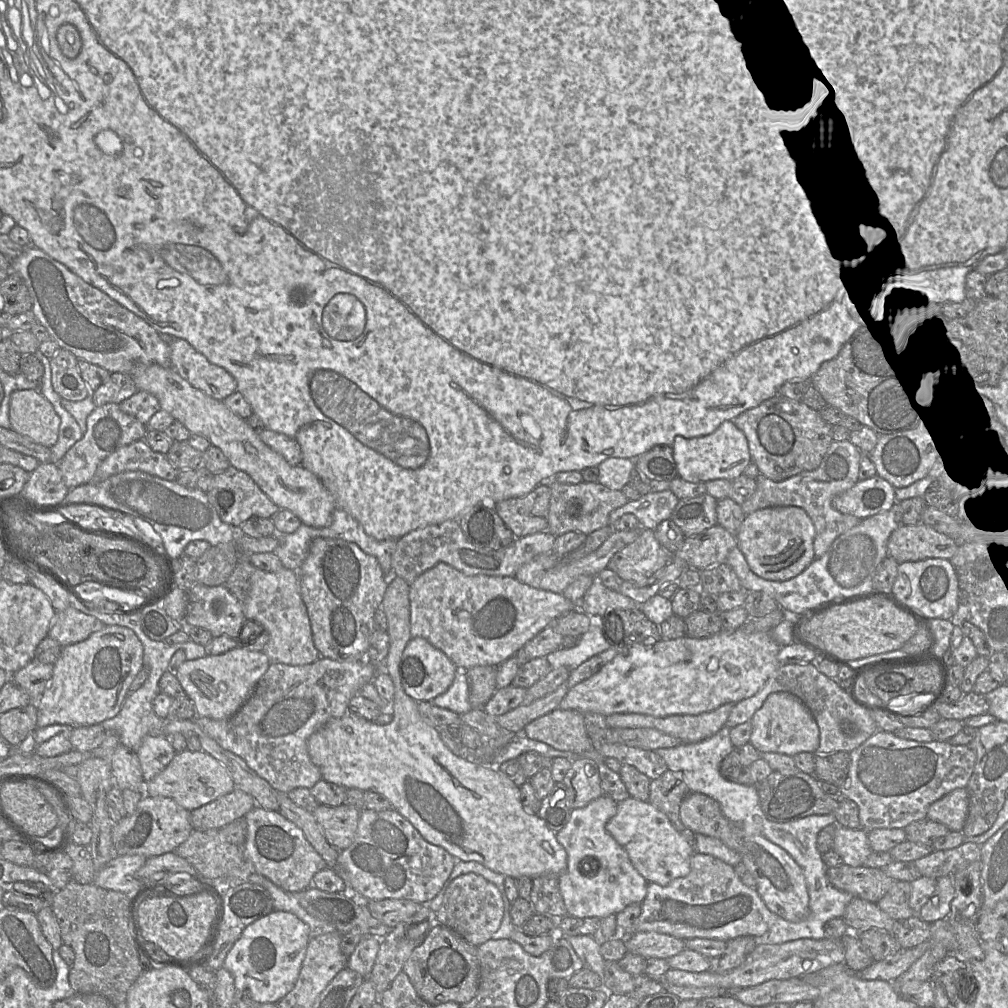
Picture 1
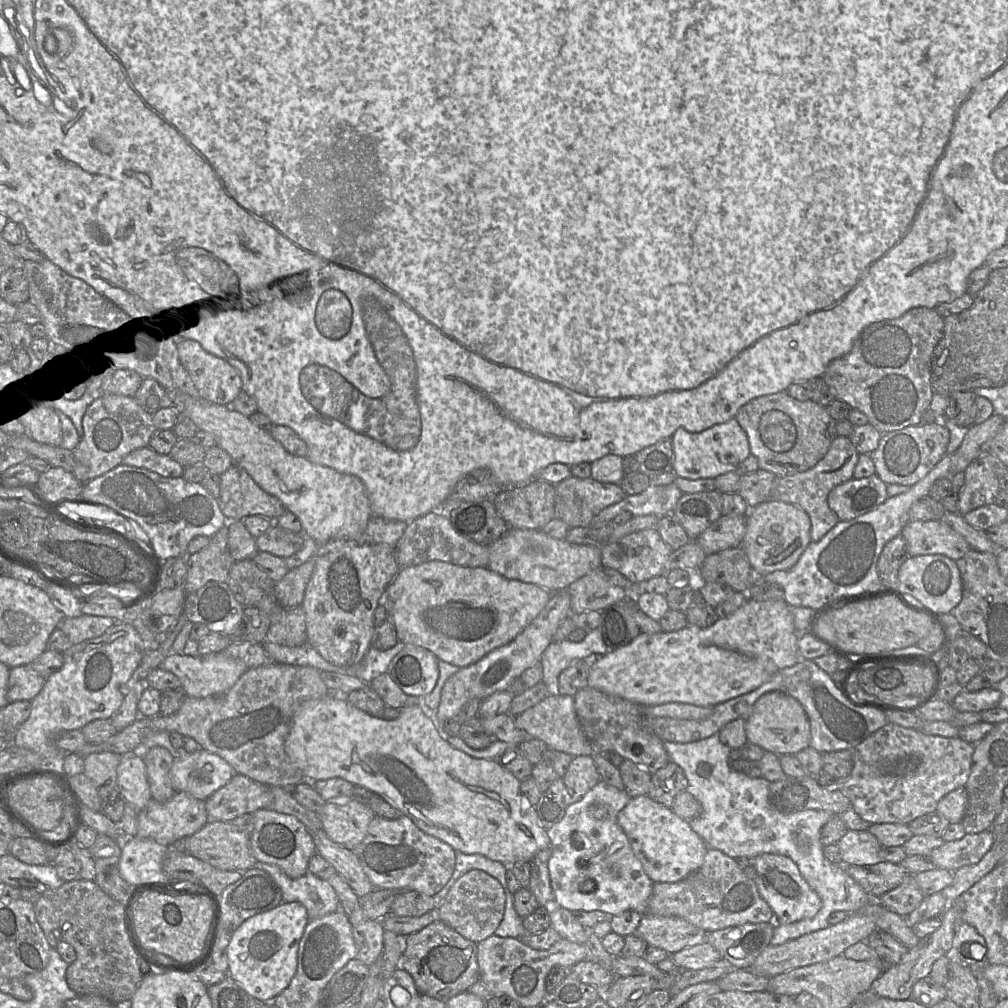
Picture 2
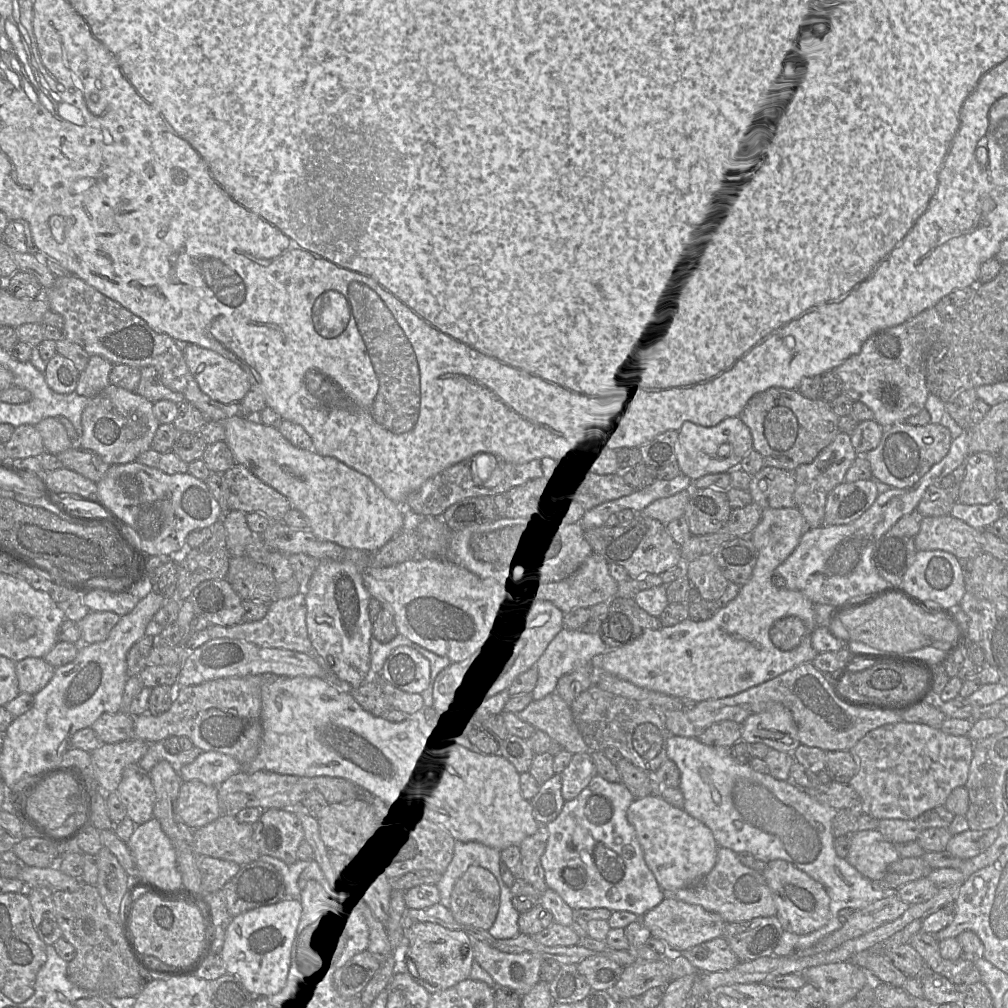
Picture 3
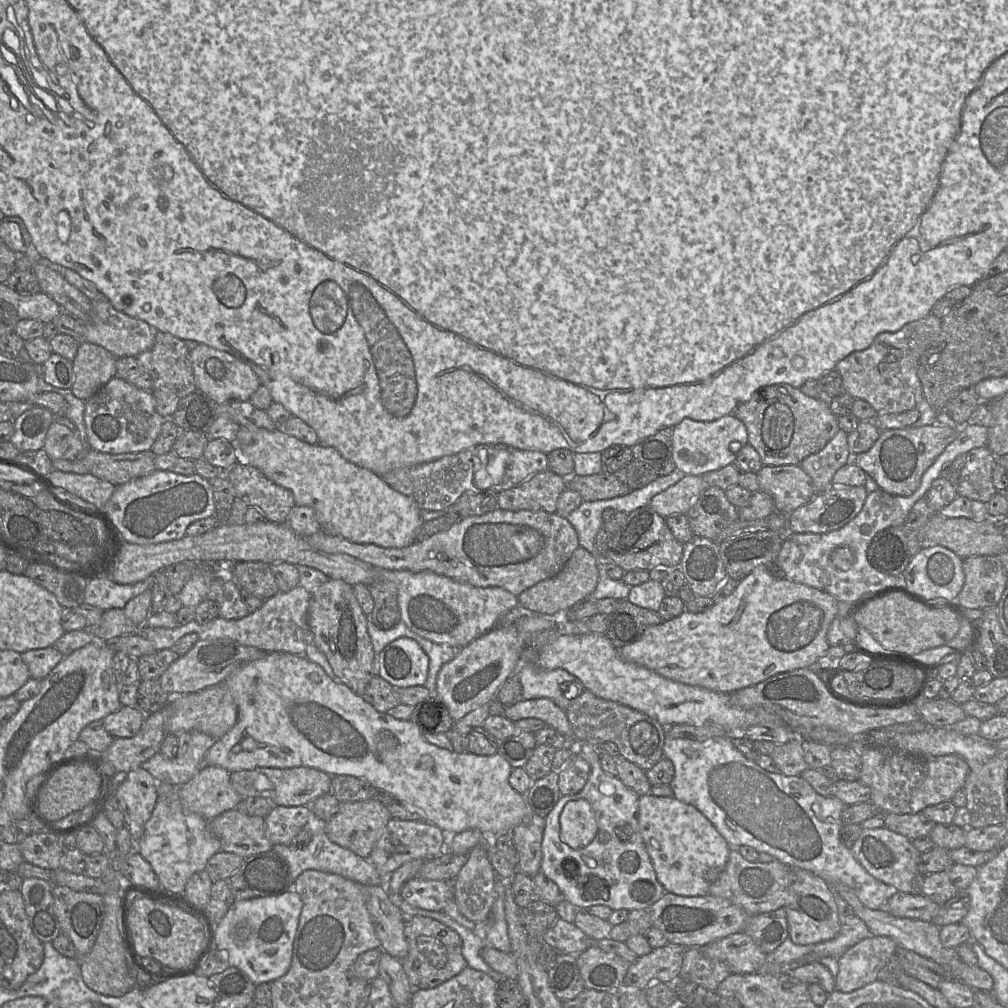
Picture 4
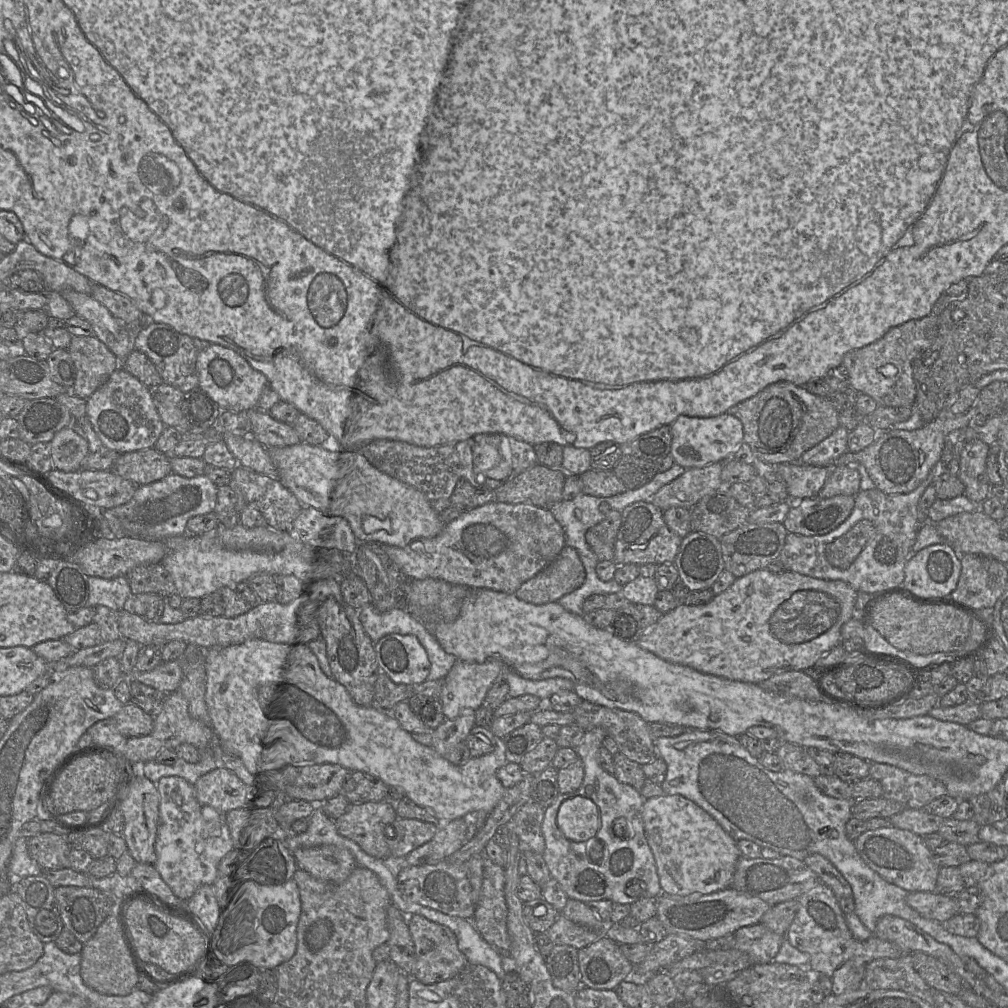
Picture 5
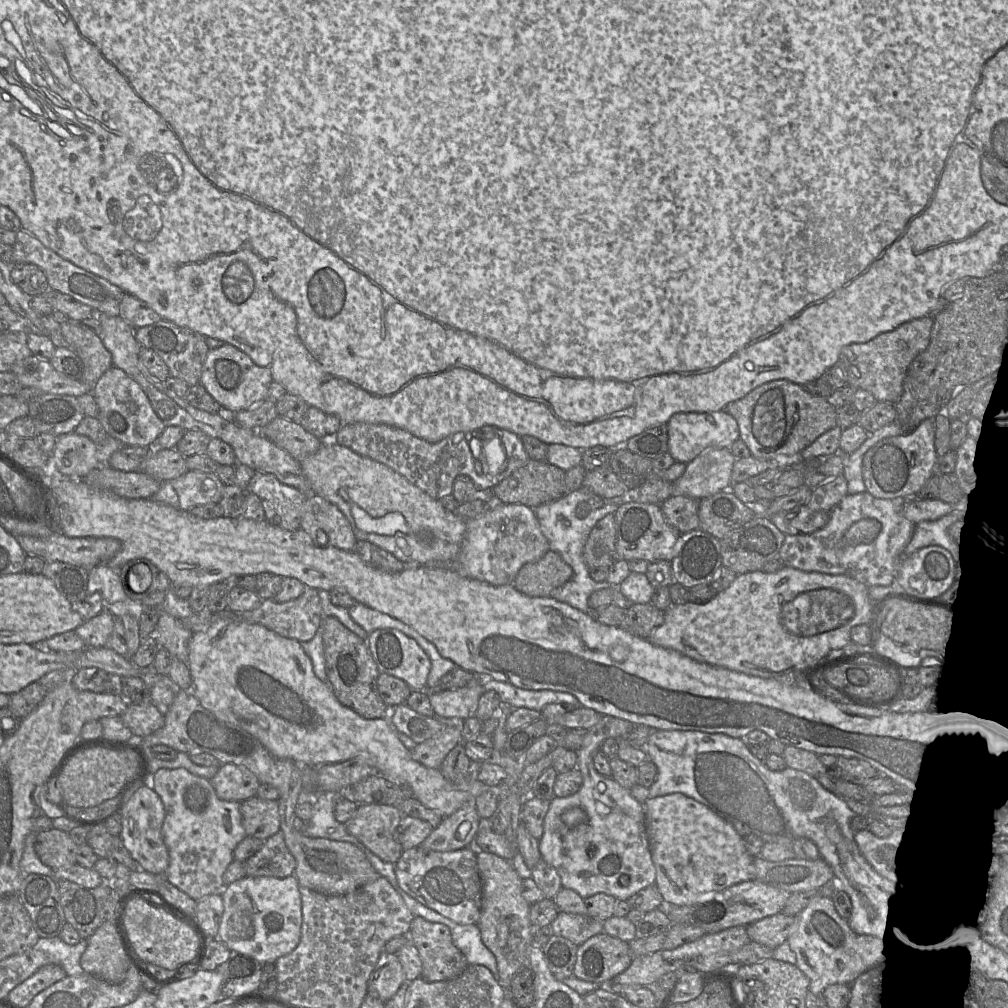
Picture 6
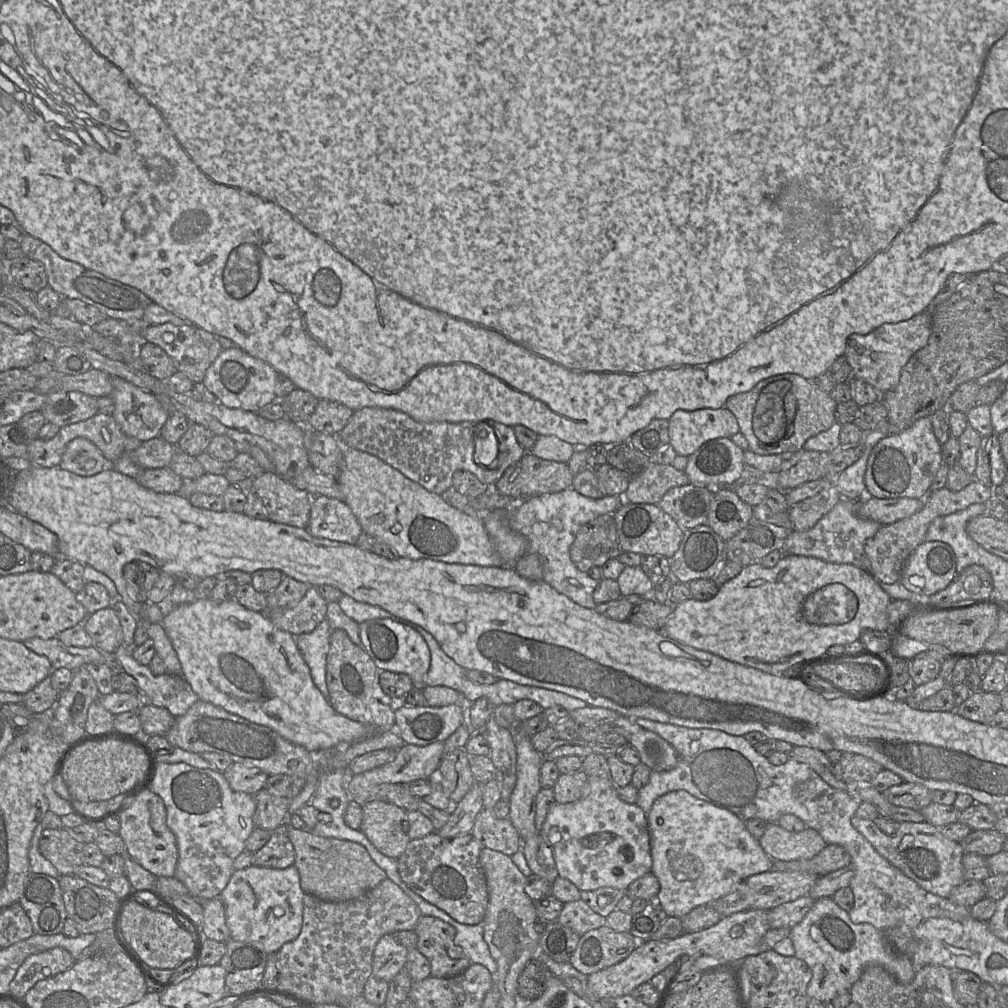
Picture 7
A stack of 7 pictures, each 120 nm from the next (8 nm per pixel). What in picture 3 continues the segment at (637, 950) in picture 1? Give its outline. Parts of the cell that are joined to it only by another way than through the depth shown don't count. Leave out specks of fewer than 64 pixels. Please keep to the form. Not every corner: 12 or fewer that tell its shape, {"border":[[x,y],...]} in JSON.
{"border":[[664,898],[639,918],[679,952],[722,937],[719,914]]}

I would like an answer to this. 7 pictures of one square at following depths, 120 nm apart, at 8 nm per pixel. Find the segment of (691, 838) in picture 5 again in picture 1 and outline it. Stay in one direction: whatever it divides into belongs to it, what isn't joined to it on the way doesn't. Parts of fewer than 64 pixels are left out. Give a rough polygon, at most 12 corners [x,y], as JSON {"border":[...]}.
{"border":[[649,801],[619,802],[606,831],[648,883],[690,873],[693,845]]}

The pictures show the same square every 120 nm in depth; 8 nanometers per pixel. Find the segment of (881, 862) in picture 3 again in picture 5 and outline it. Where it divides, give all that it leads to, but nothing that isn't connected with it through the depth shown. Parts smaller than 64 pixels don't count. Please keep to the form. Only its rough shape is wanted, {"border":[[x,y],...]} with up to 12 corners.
{"border":[[890,826],[854,843],[909,893],[935,891],[940,867],[923,837]]}

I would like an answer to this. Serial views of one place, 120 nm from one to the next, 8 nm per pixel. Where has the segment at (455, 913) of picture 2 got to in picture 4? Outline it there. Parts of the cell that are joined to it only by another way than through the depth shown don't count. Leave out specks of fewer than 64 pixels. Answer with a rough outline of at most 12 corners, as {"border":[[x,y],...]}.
{"border":[[477,845],[453,881],[453,899],[483,924],[495,901],[488,846]]}

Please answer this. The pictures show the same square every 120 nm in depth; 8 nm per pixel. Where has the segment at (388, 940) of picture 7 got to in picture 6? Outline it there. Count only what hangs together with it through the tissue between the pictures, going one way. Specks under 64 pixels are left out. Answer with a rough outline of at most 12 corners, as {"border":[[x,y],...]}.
{"border":[[383,951],[367,995],[386,1003],[404,982],[397,955]]}

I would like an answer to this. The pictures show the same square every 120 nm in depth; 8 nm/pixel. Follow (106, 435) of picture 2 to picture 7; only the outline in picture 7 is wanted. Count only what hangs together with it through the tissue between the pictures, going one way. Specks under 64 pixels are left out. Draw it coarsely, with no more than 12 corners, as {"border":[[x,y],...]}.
{"border":[[112,377],[112,416],[127,437],[159,436],[170,414],[155,395]]}

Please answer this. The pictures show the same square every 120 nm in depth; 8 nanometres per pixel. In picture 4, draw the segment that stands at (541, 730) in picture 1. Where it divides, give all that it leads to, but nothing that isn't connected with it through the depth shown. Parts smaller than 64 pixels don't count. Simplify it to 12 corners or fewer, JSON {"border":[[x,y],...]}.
{"border":[[552,699],[517,700],[504,716],[536,718],[574,735],[566,711]]}

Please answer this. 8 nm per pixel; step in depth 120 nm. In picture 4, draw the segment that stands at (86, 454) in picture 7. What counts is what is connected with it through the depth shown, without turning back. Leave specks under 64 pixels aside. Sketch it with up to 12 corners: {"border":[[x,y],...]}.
{"border":[[54,421],[43,449],[50,459],[74,460],[88,448]]}

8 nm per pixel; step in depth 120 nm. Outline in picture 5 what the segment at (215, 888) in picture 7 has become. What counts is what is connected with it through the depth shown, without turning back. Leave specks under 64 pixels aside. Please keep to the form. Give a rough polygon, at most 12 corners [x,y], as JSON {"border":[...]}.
{"border":[[157,782],[155,868],[187,901],[233,844],[226,813]]}

